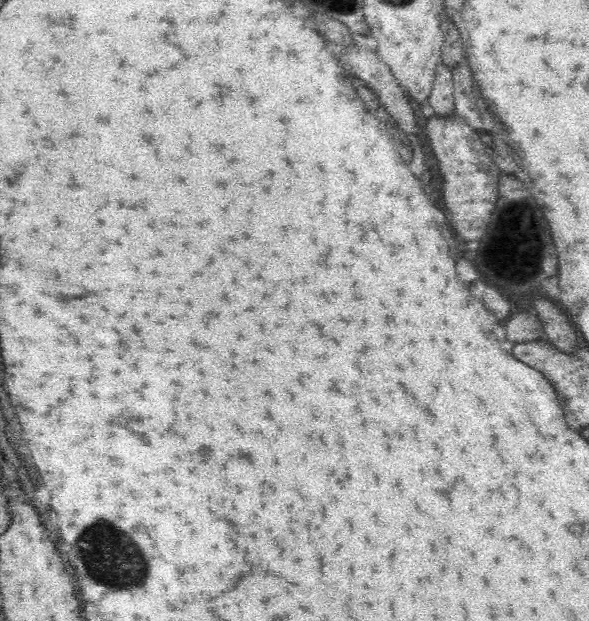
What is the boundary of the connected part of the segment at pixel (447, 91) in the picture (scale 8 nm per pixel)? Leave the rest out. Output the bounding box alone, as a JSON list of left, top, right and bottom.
[426,63,455,117]

